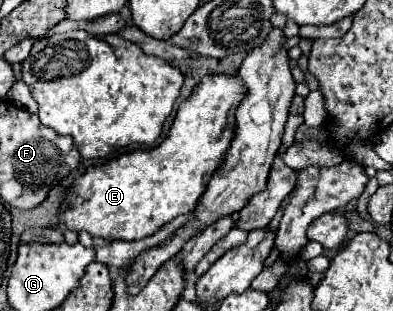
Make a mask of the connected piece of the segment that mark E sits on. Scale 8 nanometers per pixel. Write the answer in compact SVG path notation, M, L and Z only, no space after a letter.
M216 73L202 77L200 83L194 87L192 95L178 105L170 133L158 147L124 153L116 159L110 159L108 163L90 167L84 175L76 179L76 187L72 187L68 191L68 197L64 199L64 213L60 215L60 221L66 225L66 229L88 231L92 237L130 241L154 235L162 225L170 223L178 215L192 213L210 177L226 159L226 151L236 133L234 113L244 97L246 97L246 87L242 85L242 79L238 79L236 75Z

